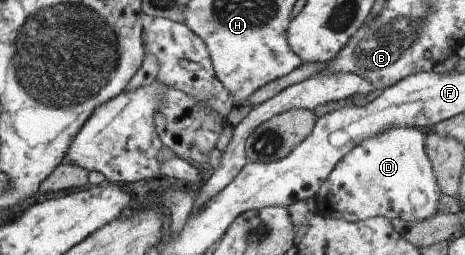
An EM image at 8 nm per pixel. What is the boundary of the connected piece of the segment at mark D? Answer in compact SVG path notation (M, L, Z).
M417 127L389 128L365 138L337 163L314 197L319 215L363 222L382 216L413 222L439 213L441 190L425 152L426 134Z

